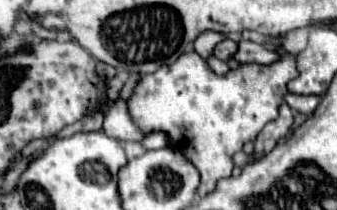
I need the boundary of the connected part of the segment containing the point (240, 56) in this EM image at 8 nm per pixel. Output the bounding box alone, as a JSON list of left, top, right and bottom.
[234,40,280,64]

